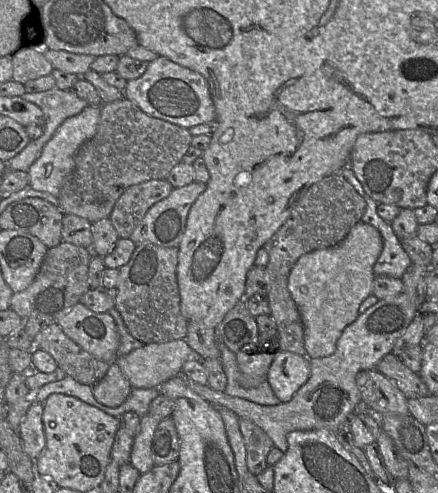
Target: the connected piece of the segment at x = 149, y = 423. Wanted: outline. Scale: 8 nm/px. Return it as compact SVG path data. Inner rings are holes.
M149 415L140 418L140 429L133 438L133 446L129 463L140 474L150 471L155 465L151 454L151 445L154 432L163 419L158 419Z

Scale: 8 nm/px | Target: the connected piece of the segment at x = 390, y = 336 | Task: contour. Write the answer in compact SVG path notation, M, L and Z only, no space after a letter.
M406 292L379 299L343 330L332 355L309 360L309 379L288 402L264 406L229 396L208 385L201 385L189 378L183 378L190 390L211 406L228 409L240 420L252 421L271 438L275 448L285 452L288 445L287 435L292 431L327 429L336 432L346 424L357 405L362 402L361 393L356 385L357 373L375 369L384 356L392 353L396 341L404 334L418 312L419 307L412 302Z

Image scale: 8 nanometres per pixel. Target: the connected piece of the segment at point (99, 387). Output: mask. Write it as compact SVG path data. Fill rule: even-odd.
M117 364L110 365L106 375L92 386L95 399L108 407L121 406L132 391L128 379Z

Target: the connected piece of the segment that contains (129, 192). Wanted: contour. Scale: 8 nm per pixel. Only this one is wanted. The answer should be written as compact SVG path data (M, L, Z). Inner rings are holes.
M166 179L149 180L128 187L109 216L119 237L129 239L149 208L167 198L173 189Z

